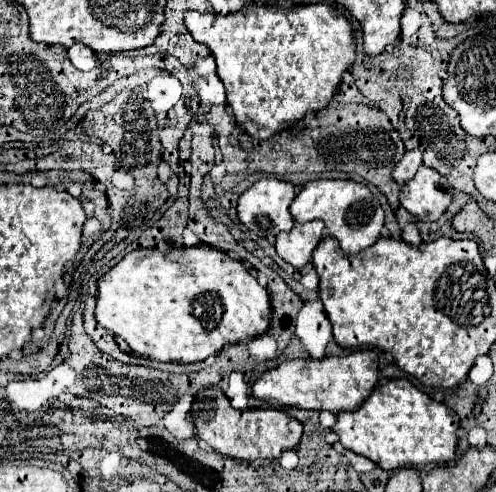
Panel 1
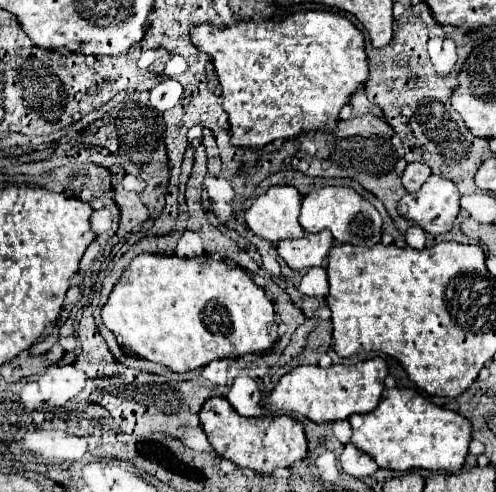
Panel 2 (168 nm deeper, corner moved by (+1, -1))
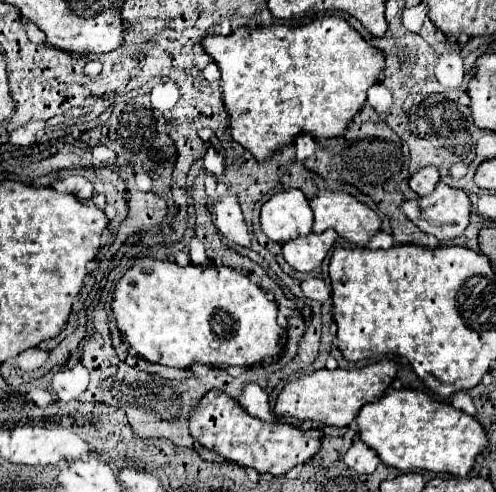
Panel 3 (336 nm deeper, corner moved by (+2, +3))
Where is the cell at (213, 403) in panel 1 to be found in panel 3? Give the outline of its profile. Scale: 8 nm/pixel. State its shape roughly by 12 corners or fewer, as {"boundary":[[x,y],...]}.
{"boundary":[[221,390],[189,428],[203,448],[283,476],[313,458],[321,430],[253,418]]}

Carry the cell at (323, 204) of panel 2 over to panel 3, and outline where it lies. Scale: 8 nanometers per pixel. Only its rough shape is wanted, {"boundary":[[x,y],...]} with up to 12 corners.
{"boundary":[[347,192],[311,200],[315,234],[333,228],[365,248],[379,216]]}

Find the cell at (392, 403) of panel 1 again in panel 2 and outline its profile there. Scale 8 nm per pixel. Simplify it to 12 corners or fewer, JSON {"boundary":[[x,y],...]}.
{"boundary":[[414,388],[348,418],[380,468],[458,472],[470,422]]}

